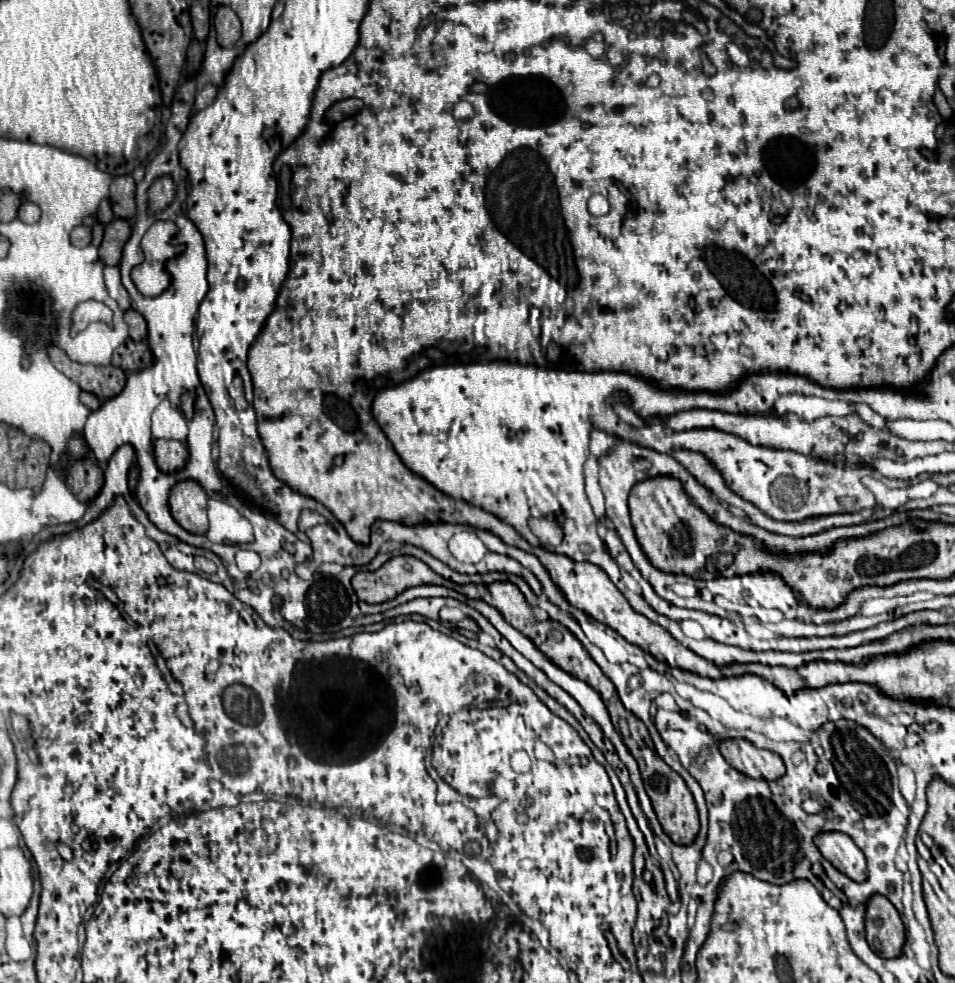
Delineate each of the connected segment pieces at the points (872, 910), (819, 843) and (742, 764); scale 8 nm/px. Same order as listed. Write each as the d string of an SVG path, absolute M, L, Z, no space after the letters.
M873 894L867 900L865 932L867 932L867 942L871 944L871 948L875 948L879 956L887 956L887 958L899 956L907 936L901 914L881 894Z
M821 832L815 836L815 846L819 848L819 852L845 876L863 882L865 880L865 870L867 870L867 862L863 852L855 846L855 842L843 834L843 832Z
M727 738L727 740L719 742L719 750L733 768L737 768L739 772L743 772L751 778L777 780L785 772L785 764L779 754L757 748L749 740Z

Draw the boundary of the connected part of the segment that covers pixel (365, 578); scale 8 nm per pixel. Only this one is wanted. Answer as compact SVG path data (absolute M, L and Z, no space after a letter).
M395 556L391 560L387 560L379 570L375 572L367 572L367 570L361 570L353 576L353 588L357 592L357 596L363 600L363 602L369 602L369 604L379 604L383 600L391 600L395 598L399 592L403 592L405 588L411 588L411 586L419 586L419 584L439 584L439 586L447 586L447 588L453 588L457 592L461 592L462 595L469 599L483 599L486 595L486 589L484 586L478 586L475 584L466 584L459 586L451 580L445 580L443 576L435 574L425 562L421 562L419 558L413 558L413 556Z

